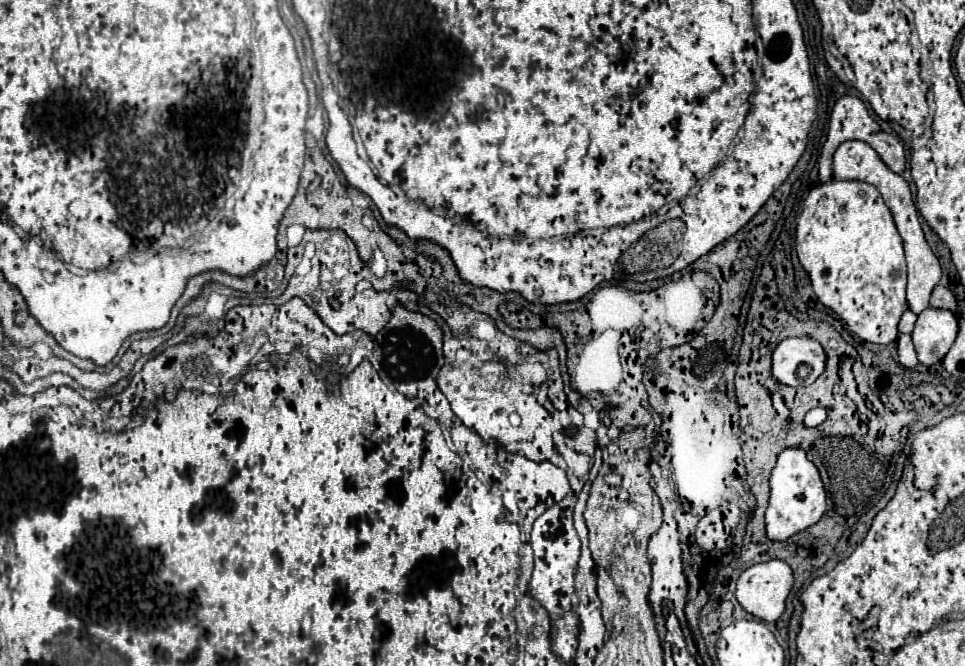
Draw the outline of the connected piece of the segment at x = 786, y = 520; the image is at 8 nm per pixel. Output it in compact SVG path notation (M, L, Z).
M780 454L770 476L770 490L770 506L766 510L766 536L770 540L788 540L816 524L826 510L826 492L820 474L806 460L806 454Z

